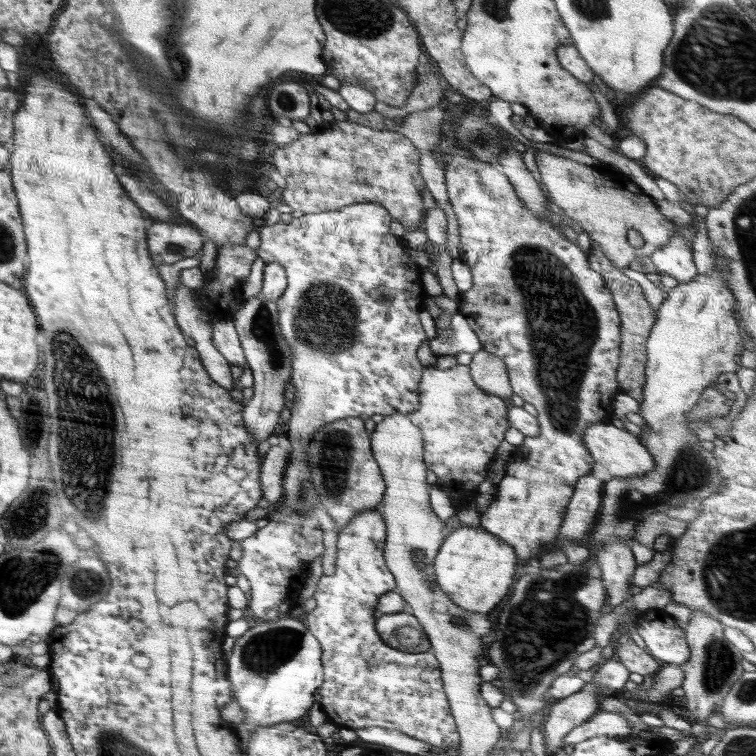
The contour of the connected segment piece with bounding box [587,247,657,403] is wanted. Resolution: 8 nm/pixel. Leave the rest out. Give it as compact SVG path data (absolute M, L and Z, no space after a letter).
M599 247L592 248L588 253L588 264L605 280L606 289L611 293L614 305L620 316L620 364L617 370L617 381L620 390L628 396L632 396L639 403L642 402L642 390L644 390L644 370L646 368L646 341L650 336L656 322L657 313L650 307L644 297L639 284L626 276L622 269L614 266Z

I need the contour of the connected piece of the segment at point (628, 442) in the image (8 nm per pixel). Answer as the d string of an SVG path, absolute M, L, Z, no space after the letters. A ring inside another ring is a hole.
M610 423L594 424L585 430L583 442L588 447L588 452L592 455L594 462L602 464L613 478L628 478L628 476L646 476L656 468L654 457L646 450L646 447L632 436L622 426Z

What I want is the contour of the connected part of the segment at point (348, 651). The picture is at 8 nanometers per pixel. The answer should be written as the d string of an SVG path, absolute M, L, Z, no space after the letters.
M380 508L360 512L344 528L340 528L336 572L320 578L314 593L316 607L303 616L303 621L310 629L310 633L317 638L323 651L321 662L325 676L319 688L319 694L322 694L319 702L322 704L326 720L336 726L354 728L354 731L366 726L380 726L408 734L435 748L455 749L460 742L459 732L441 680L440 664L433 652L401 652L385 644L376 631L377 616L374 614L374 608L380 596L388 591L397 590L396 580L384 560L385 542L386 520Z

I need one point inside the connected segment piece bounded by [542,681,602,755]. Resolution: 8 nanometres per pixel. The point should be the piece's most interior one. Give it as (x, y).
(565, 714)

